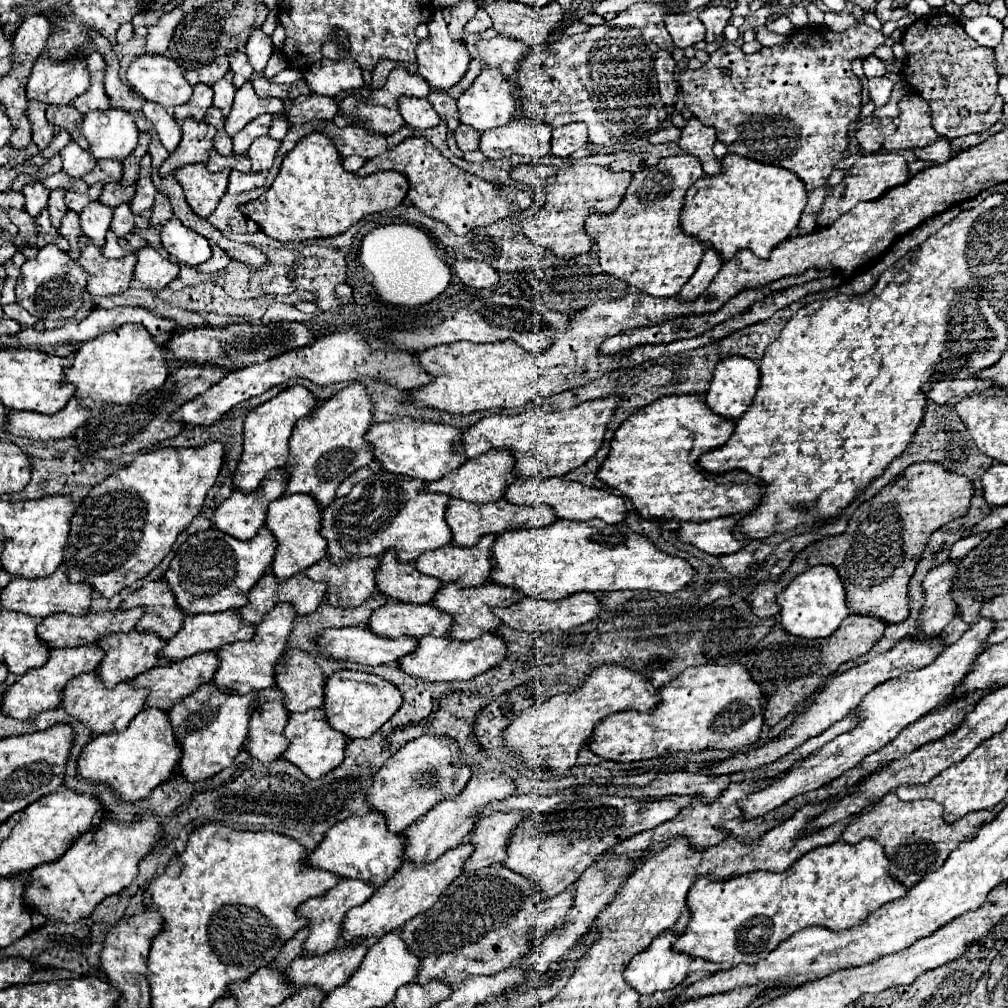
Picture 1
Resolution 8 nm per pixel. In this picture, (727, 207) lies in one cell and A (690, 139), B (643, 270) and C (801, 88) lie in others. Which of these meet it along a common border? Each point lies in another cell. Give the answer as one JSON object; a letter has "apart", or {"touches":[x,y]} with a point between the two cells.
{"A":{"touches":[719,170]},"B":{"touches":[682,211]},"C":{"touches":[774,164]}}

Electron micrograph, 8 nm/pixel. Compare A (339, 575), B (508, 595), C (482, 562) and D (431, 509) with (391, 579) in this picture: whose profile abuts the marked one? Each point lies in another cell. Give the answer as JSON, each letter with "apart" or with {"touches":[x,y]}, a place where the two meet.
{"A":{"touches":[376,572]},"B":{"touches":[435,592]},"C":{"touches":[427,574]},"D":{"touches":[396,556]}}

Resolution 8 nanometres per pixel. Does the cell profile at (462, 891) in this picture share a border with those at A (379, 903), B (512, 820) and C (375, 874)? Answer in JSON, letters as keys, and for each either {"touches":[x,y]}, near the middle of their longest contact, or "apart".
{"A":{"touches":[434,903]},"B":{"touches":[483,867]},"C":"apart"}

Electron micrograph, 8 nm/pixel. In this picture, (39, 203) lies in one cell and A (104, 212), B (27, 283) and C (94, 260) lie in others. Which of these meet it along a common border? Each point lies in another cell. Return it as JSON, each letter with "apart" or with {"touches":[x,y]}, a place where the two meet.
{"A":"apart","B":"apart","C":"apart"}

